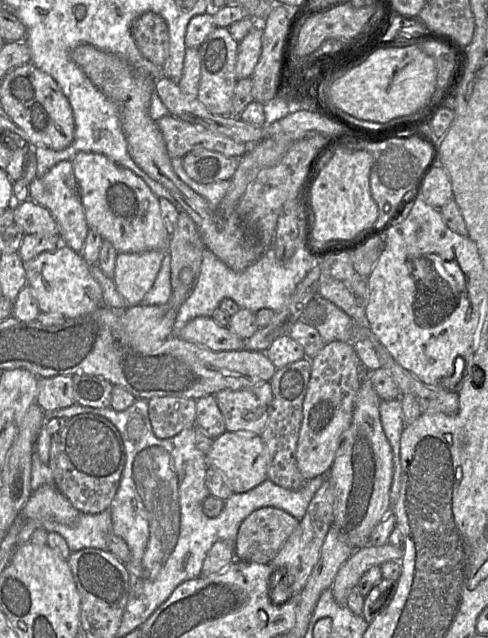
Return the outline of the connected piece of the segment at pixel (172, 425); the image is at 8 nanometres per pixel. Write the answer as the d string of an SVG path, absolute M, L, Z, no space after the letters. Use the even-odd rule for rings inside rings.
M154 397L148 402L148 414L155 436L168 439L196 424L196 400L178 397Z

